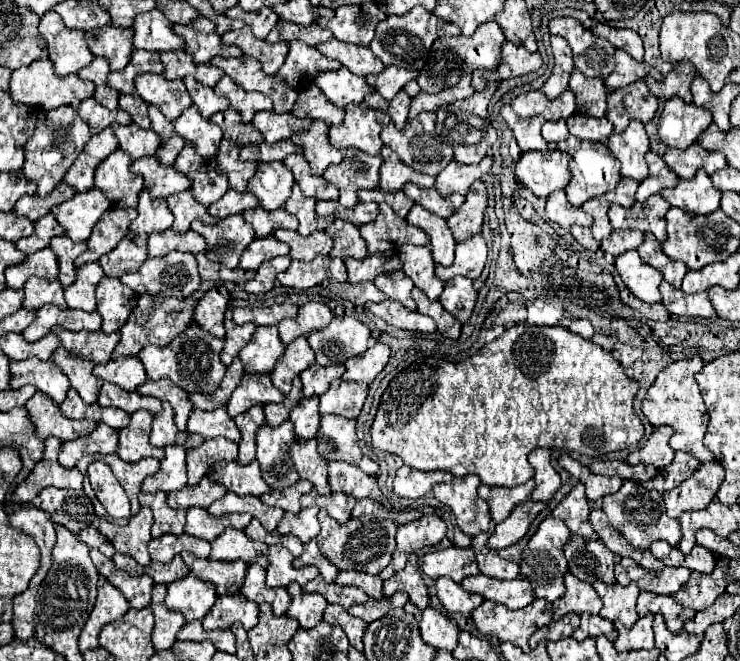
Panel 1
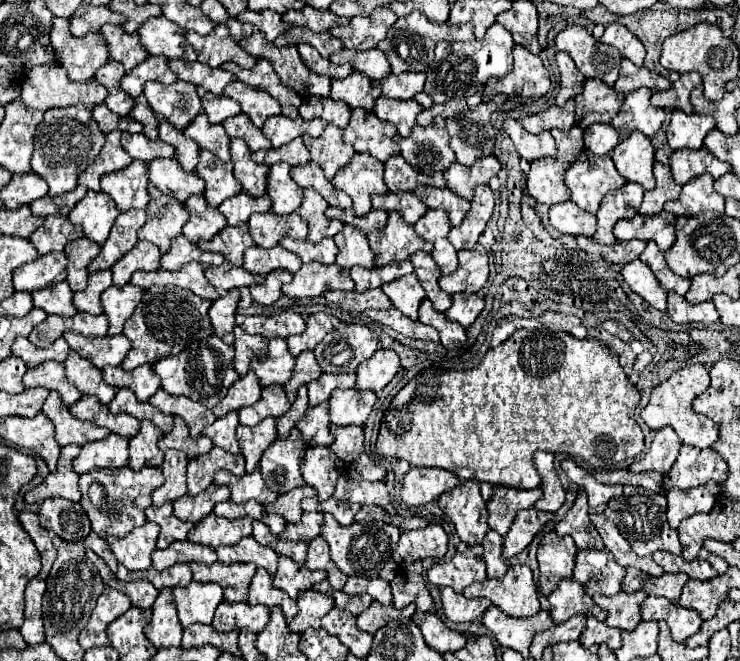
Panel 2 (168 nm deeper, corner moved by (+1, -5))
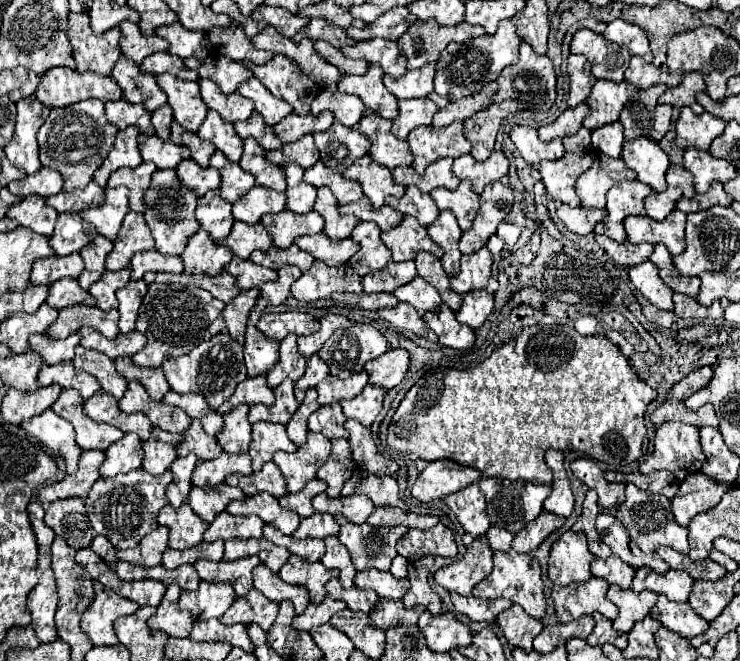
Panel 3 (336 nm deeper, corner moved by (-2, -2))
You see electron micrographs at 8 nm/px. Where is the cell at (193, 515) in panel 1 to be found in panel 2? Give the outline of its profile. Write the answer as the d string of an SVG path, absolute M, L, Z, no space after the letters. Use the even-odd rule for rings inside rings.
M207 515L201 519L201 523L195 525L195 529L189 533L189 541L209 547L219 545L235 545L243 537L251 535L251 523L253 519L241 517L241 519L223 519L217 515Z

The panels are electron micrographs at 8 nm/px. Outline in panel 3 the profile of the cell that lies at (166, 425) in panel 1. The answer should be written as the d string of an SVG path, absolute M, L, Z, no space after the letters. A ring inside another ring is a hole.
M192 420L192 424L188 426L188 430L184 432L184 440L176 446L180 456L186 456L190 452L194 452L200 460L212 460L218 458L222 452L222 446L216 442L214 436L208 436L202 430L200 420Z

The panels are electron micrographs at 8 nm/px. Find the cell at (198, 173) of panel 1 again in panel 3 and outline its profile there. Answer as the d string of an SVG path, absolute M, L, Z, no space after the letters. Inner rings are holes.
M216 150L210 158L210 166L220 172L220 196L228 202L236 202L254 186L254 176L242 170L238 162L226 160L226 156L220 150Z

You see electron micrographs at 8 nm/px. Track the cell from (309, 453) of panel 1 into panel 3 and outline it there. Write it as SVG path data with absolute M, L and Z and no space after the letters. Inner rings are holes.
M332 440L332 452L330 458L318 468L316 478L324 480L328 484L326 494L330 498L338 498L340 496L340 488L344 486L344 480L348 480L348 476L352 476L354 472L354 460L348 448L348 440Z

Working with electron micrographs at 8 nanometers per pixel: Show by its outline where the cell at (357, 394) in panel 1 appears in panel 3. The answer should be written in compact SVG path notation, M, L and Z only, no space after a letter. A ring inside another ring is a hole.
M368 384L356 398L340 402L344 408L344 416L358 420L364 426L370 426L374 422L374 418L378 416L378 412L382 410L384 394L386 394L384 388Z

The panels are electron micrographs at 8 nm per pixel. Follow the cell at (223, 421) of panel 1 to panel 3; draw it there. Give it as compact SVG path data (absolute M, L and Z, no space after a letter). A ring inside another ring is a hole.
M242 404L236 406L232 412L224 414L224 428L220 430L220 434L216 434L218 444L230 454L248 452L250 428L252 428L252 424L248 422L248 408L250 406Z

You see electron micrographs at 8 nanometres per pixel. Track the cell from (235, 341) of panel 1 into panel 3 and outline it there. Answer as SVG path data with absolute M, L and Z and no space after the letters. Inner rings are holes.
M256 326L246 328L244 364L250 378L266 374L278 362L278 342L272 342Z

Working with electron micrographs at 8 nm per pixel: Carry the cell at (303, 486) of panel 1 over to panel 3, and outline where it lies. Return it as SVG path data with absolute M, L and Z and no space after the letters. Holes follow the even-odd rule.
M310 480L300 492L294 492L294 494L286 494L282 496L278 502L282 508L288 508L288 510L294 510L300 518L306 518L306 516L312 516L314 508L312 508L312 498L320 492L326 490L326 484L322 480Z

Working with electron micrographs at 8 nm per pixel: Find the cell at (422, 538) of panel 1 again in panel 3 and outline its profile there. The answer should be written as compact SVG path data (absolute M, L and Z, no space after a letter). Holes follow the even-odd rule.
M436 524L430 530L408 530L398 544L398 554L410 562L420 560L422 556L456 556L456 542L450 528Z

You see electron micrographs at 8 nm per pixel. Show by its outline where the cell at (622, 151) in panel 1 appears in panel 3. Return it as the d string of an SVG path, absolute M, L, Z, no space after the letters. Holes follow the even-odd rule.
M646 136L624 142L622 160L638 174L638 180L648 184L654 192L662 192L666 188L664 174L670 166L670 160L658 142L648 140Z

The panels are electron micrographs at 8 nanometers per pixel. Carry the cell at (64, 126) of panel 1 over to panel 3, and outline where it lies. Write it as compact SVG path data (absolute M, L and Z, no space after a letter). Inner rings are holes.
M84 100L66 108L52 108L50 116L38 130L40 162L42 166L60 172L66 192L84 188L92 180L92 172L100 168L112 150L116 132L118 128L108 124L104 116L104 102L100 100Z

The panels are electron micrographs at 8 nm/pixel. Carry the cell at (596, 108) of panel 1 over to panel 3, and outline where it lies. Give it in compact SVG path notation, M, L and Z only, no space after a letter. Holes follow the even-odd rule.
M598 80L586 98L586 104L590 106L590 114L584 118L582 126L588 130L594 130L598 126L616 122L626 102L638 92L636 86L628 82L610 82L610 80Z

